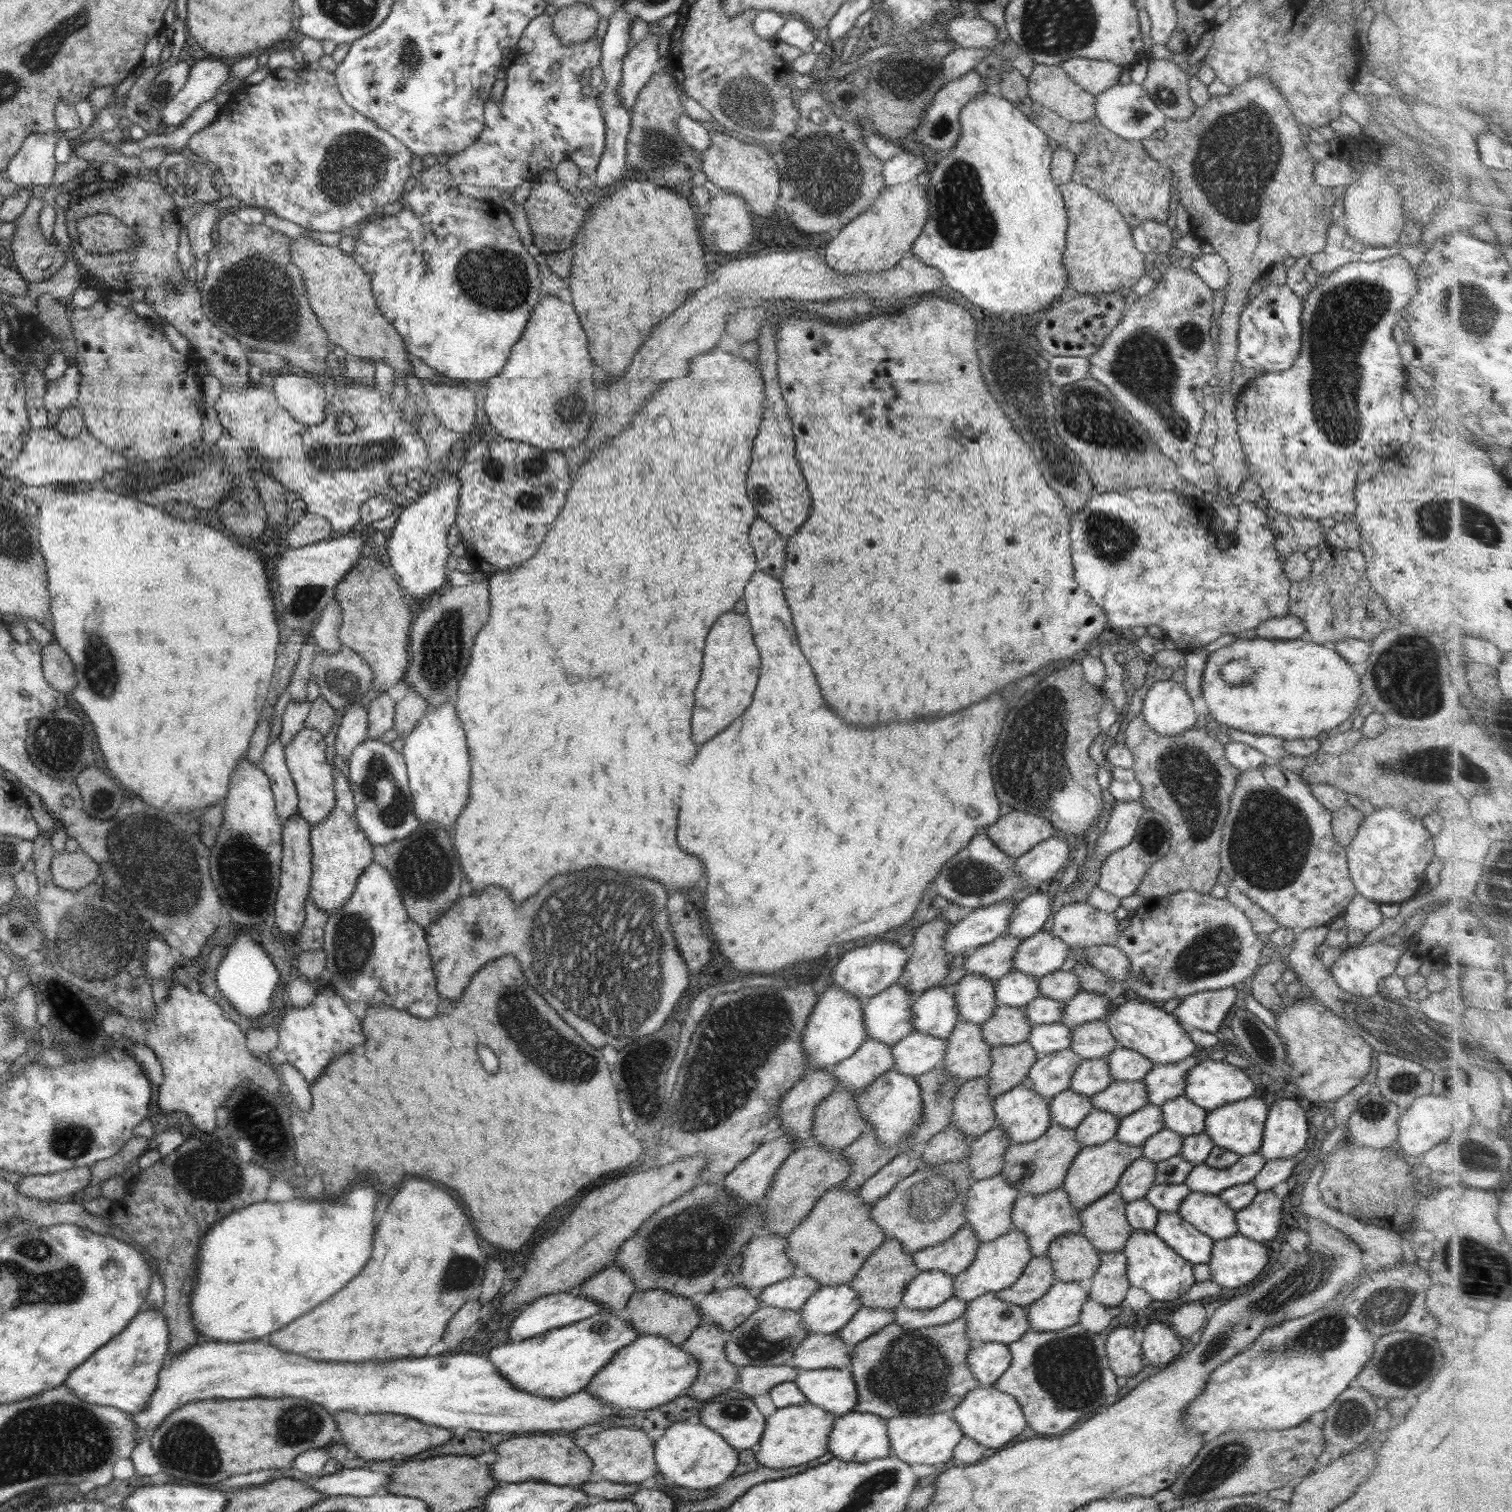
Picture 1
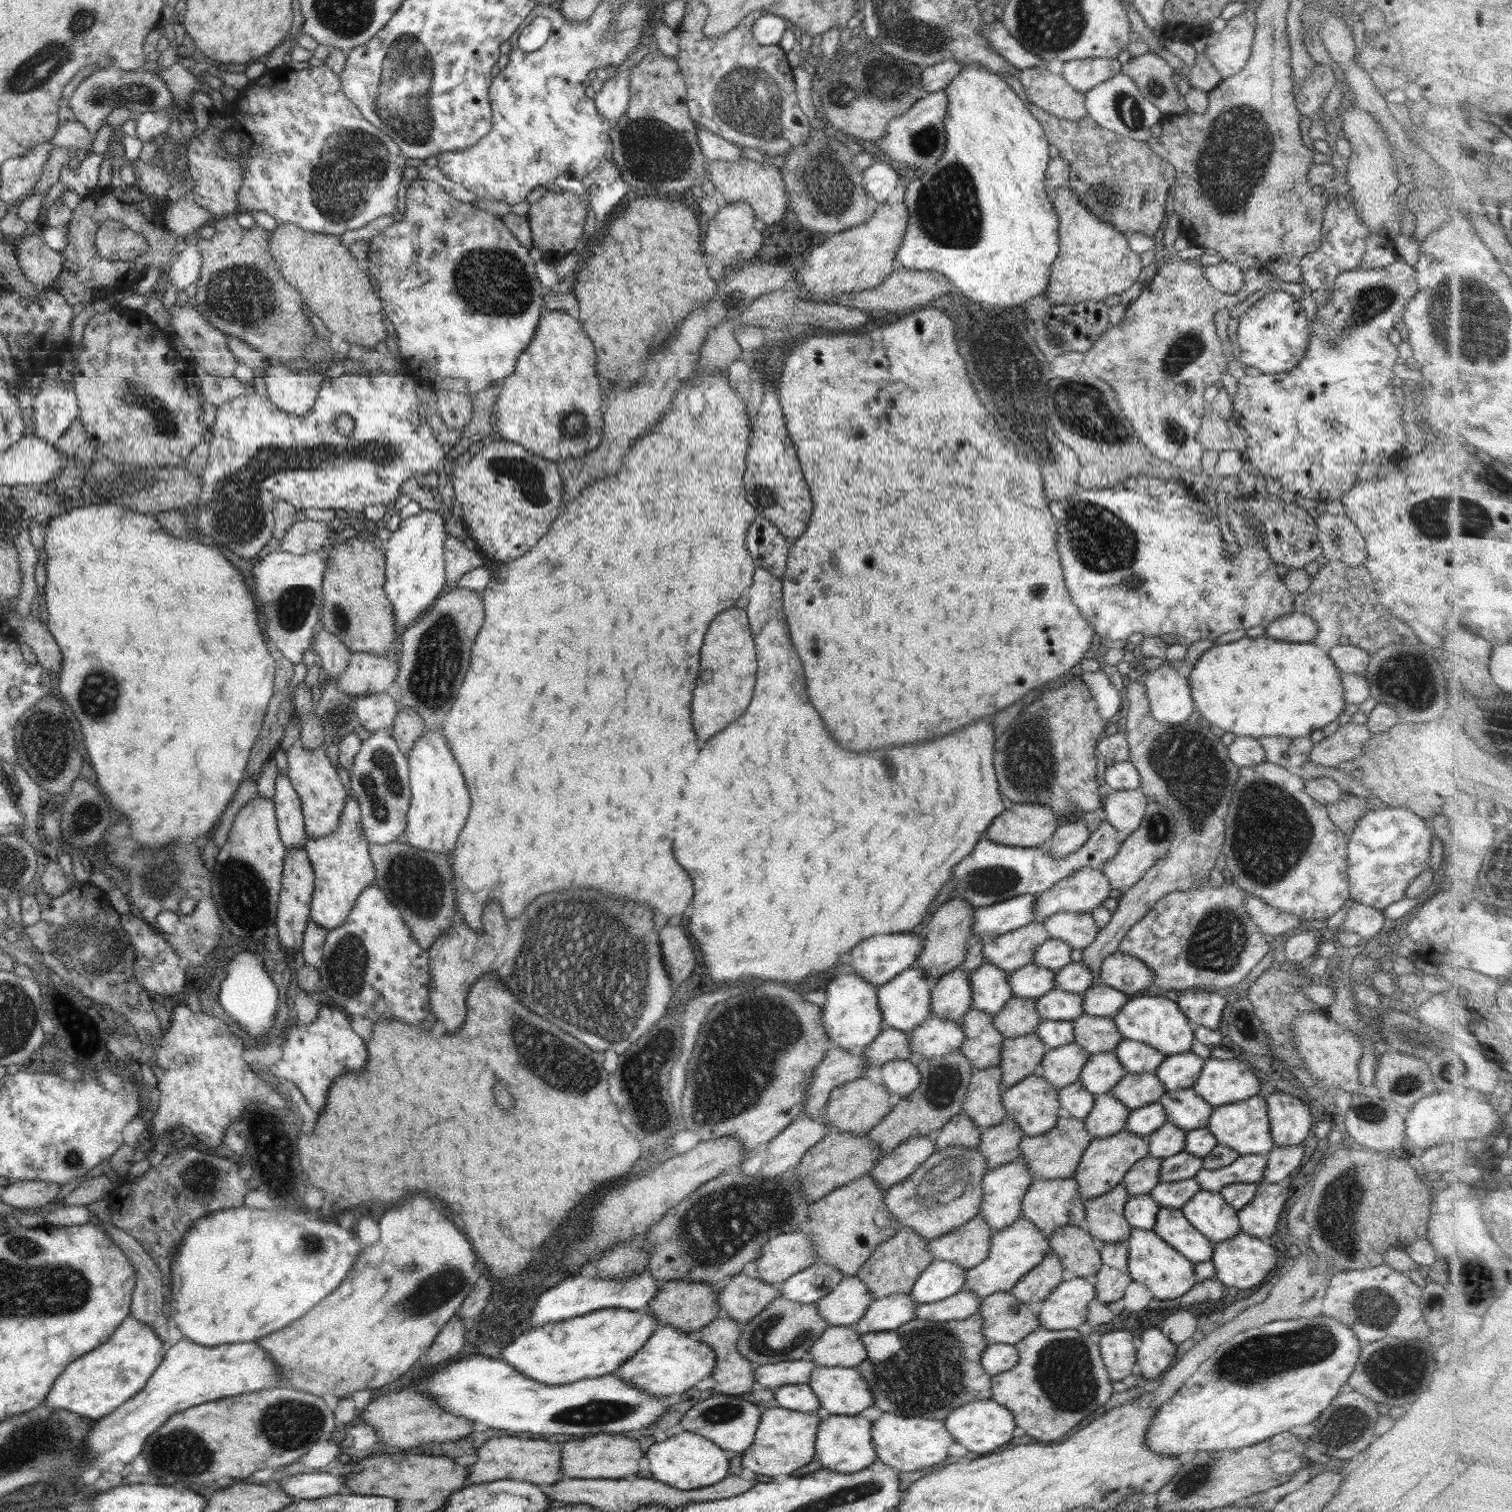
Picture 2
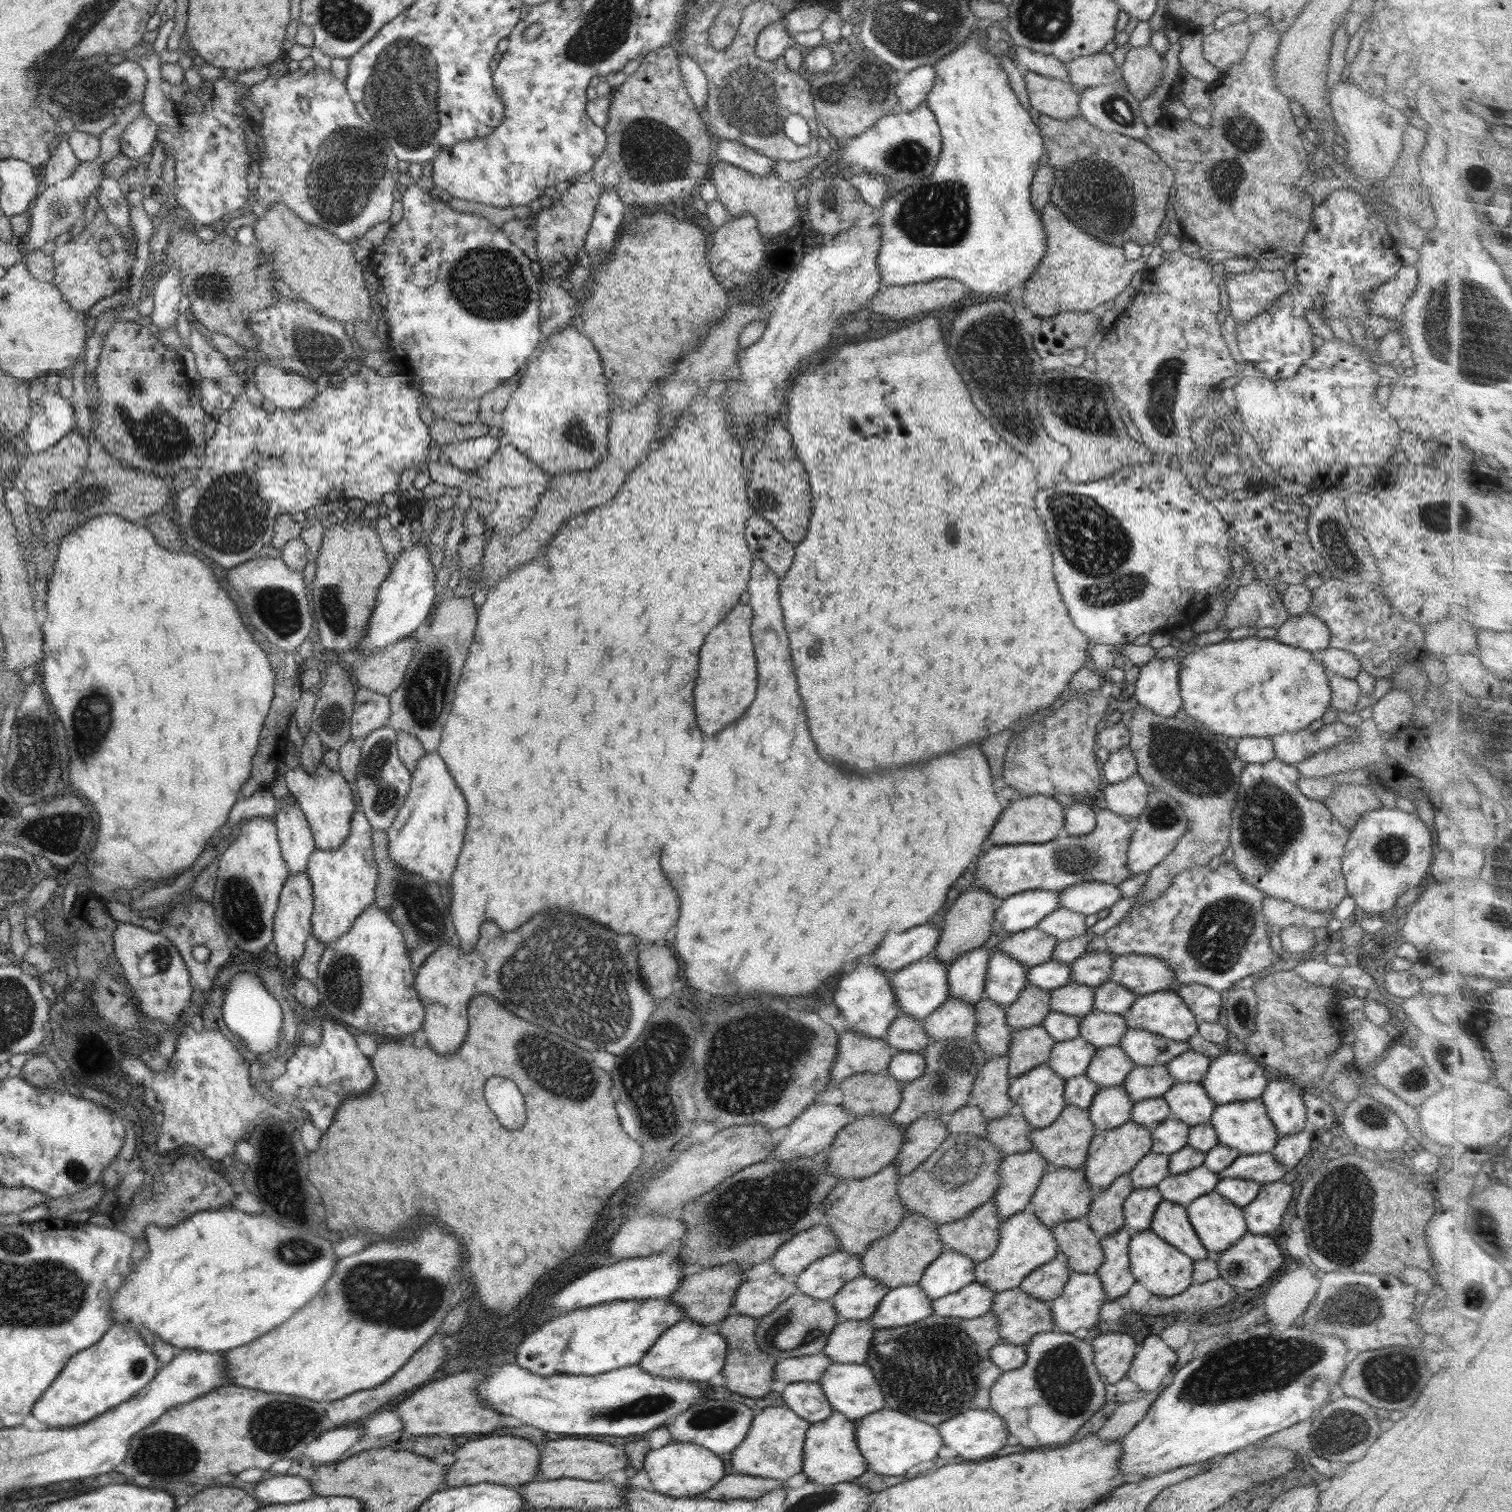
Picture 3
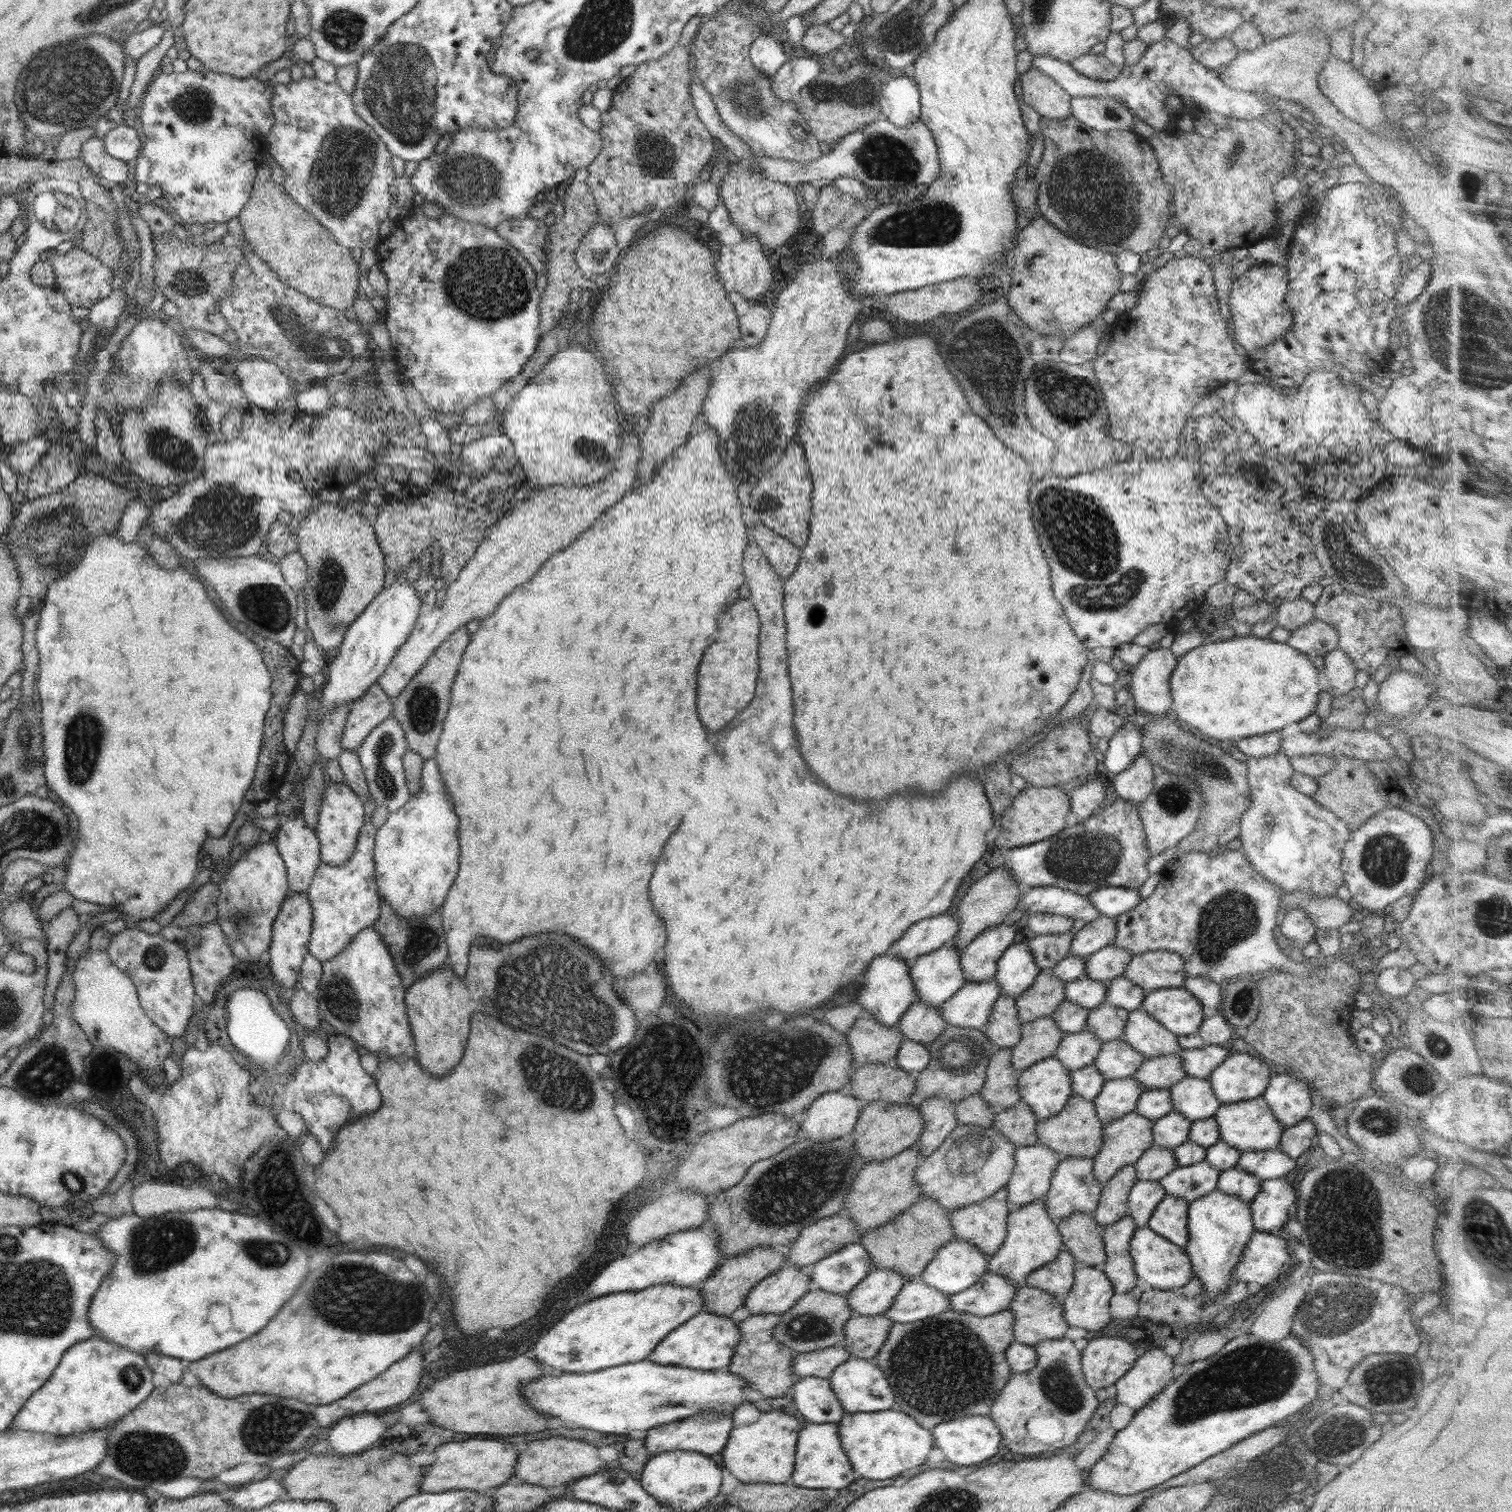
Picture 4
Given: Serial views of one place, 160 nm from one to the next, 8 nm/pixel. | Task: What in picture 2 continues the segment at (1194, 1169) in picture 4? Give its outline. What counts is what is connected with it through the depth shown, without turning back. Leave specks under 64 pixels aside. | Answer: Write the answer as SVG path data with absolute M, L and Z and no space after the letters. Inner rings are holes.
M1184 1179L1159 1183L1149 1192L1160 1207L1181 1209L1199 1190L1200 1183L1196 1179Z

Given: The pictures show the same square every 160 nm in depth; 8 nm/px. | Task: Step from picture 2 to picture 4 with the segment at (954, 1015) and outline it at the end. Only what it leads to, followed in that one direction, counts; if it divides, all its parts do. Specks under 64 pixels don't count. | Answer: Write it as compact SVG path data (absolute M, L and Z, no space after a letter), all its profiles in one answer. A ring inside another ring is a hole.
M1006 921L994 928L986 928L960 953L960 968L968 982L987 981L995 978L996 963L1006 949L1014 943L1017 928Z

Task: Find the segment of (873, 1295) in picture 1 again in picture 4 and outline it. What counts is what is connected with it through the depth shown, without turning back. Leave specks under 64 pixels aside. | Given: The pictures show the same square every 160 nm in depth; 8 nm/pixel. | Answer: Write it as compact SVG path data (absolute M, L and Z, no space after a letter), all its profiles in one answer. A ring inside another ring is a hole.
M920 1198L892 1220L867 1230L860 1243L871 1256L873 1268L892 1269L907 1280L917 1280L936 1251L955 1237L949 1214L937 1200Z

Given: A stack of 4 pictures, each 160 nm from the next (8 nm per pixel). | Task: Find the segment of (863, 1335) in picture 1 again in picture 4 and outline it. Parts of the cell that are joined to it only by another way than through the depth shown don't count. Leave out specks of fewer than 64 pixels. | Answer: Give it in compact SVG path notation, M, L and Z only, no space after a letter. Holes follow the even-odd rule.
M908 1280L884 1316L893 1323L911 1323L938 1316L951 1308L947 1294L922 1280Z

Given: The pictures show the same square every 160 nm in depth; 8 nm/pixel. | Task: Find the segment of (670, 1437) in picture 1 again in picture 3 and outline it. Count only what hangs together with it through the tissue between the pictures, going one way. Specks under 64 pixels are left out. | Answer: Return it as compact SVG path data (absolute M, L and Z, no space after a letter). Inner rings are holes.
M669 1443L646 1453L643 1470L648 1473L654 1490L672 1498L699 1497L726 1475L719 1455L693 1443Z

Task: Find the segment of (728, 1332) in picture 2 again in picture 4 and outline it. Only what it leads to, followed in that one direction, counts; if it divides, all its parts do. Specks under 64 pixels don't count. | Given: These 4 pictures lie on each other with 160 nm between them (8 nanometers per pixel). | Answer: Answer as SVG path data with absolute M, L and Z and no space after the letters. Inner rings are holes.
M751 1315L737 1323L740 1329L740 1342L732 1355L727 1370L742 1377L747 1386L758 1390L764 1396L777 1398L790 1393L793 1384L799 1379L793 1369L793 1354L780 1341L773 1339L773 1328L779 1323L779 1315Z

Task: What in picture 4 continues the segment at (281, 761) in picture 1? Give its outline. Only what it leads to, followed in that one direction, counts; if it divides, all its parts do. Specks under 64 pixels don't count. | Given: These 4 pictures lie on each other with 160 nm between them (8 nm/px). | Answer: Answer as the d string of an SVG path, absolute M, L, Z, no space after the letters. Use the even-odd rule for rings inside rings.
M292 816L279 827L275 834L275 845L286 865L287 881L290 893L307 892L311 885L314 873L321 863L320 843L314 828L310 828L302 816Z

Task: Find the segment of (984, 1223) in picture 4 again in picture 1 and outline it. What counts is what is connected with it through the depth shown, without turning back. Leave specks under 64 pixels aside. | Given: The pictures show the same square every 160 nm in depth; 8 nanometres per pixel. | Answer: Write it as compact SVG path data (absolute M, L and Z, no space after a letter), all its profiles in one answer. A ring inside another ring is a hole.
M964 1225L948 1240L912 1253L913 1261L920 1271L939 1270L954 1278L972 1264L979 1243L974 1229Z

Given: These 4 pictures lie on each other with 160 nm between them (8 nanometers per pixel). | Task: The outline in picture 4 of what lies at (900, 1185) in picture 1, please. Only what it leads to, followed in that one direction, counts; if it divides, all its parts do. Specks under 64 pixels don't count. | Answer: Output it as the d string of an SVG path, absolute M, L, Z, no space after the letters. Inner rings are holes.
M959 1124L931 1155L922 1158L915 1170L915 1181L923 1190L921 1198L933 1198L951 1213L967 1204L974 1204L992 1196L1000 1188L1006 1187L1012 1176L1015 1161L1015 1146L993 1126L984 1128L978 1125Z

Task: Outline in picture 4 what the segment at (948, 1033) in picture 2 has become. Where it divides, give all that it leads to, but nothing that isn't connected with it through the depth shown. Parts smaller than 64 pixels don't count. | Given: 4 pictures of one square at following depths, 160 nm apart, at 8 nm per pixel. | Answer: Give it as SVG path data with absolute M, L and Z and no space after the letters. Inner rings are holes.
M990 979L980 982L968 982L961 986L956 995L946 1000L938 1008L946 1024L962 1028L988 1029L988 1019L992 1005L1001 996L999 982Z

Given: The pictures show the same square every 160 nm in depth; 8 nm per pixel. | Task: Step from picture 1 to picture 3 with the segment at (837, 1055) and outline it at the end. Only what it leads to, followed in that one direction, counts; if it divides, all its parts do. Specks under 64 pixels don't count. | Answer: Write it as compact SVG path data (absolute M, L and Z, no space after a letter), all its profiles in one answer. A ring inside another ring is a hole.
M872 962L860 963L852 974L842 976L835 991L834 1004L848 1023L849 1030L856 1031L872 1038L887 1039L888 1029L894 1019L901 1013L897 1005L895 992L890 986L889 975Z

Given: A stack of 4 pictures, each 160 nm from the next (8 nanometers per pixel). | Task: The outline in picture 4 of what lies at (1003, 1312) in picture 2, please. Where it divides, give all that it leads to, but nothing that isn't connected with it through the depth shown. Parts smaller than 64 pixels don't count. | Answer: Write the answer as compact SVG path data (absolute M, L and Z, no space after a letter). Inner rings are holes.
M1020 1285L1009 1309L1015 1316L1015 1340L1031 1347L1043 1340L1062 1338L1069 1328L1061 1303L1041 1288Z

